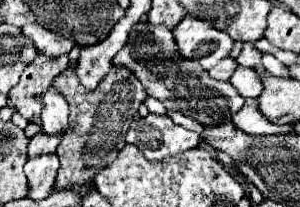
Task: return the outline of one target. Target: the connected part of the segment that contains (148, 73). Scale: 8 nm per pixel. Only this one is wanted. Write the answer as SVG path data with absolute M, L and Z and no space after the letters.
M147 22L143 28L133 28L127 44L113 58L113 66L131 70L141 80L149 96L161 100L165 108L179 110L197 122L227 122L245 104L245 98L241 98L229 82L213 80L199 62L185 60L177 50L173 32L165 26L153 26Z

